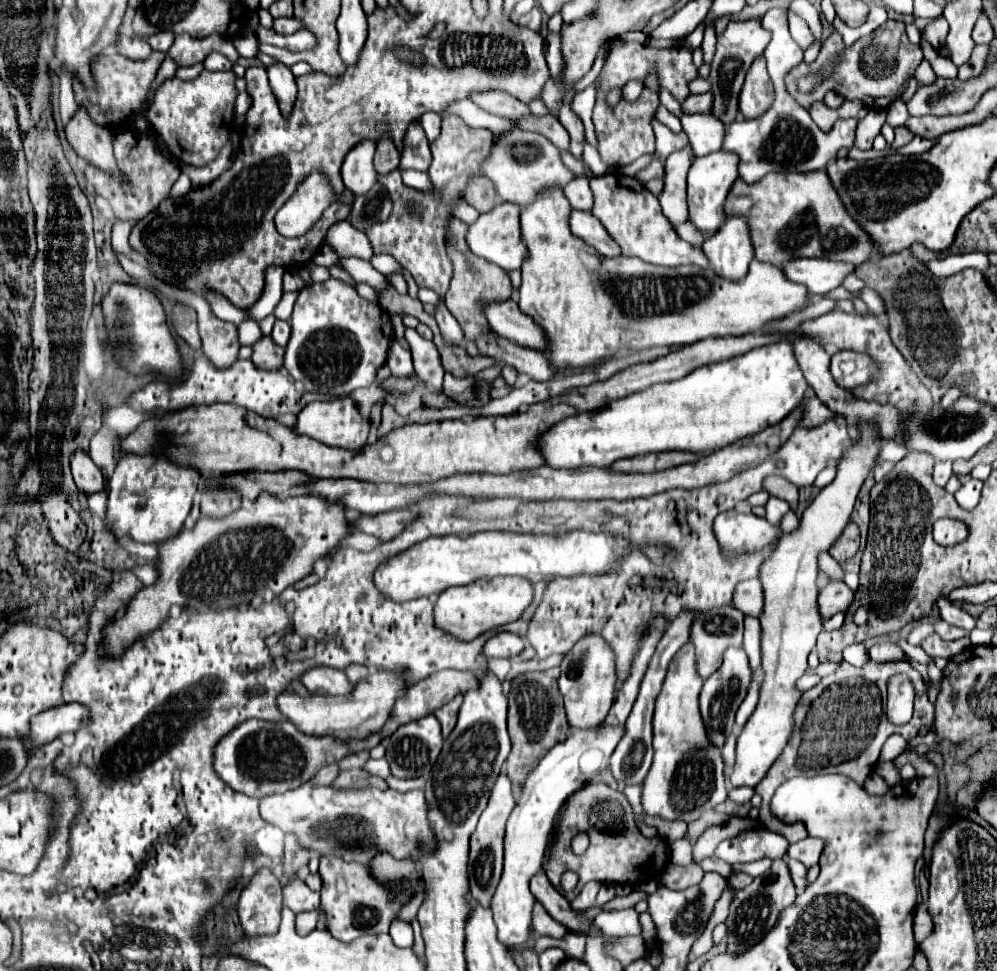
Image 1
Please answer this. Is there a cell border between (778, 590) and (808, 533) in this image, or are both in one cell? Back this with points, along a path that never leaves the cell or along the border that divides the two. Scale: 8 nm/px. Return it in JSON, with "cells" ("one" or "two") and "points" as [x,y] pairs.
{"cells":"one","points":[[792,562]]}

